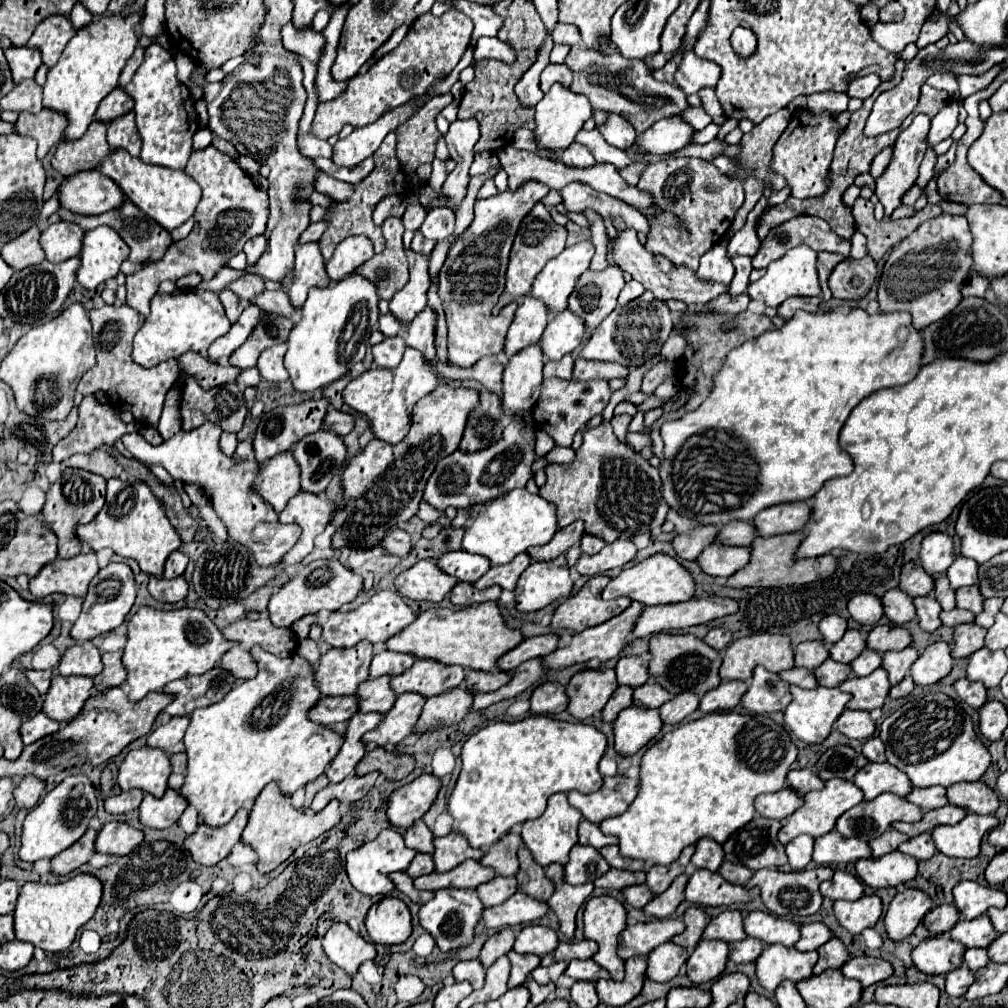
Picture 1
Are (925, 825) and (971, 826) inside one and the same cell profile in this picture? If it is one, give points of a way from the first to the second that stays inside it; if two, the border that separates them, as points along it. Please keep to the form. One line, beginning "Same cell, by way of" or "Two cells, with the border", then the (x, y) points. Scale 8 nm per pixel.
Two cells, with the border (930, 832), (933, 831), (933, 828), (936, 828), (940, 825), (959, 824), (959, 822), (962, 822), (965, 819), (965, 816), (968, 813)

